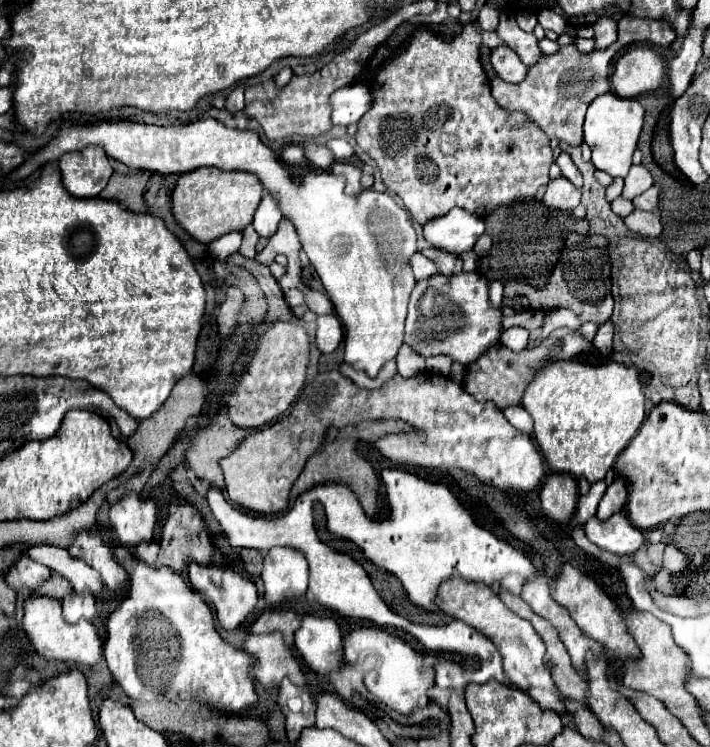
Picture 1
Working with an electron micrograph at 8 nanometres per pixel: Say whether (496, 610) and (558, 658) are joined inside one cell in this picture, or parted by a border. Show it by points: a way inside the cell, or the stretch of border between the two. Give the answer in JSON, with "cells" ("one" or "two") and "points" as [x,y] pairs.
{"cells":"two","points":[[496,587],[504,605],[520,617],[530,621],[536,633],[544,642],[546,646],[545,662],[550,668],[559,694]]}

